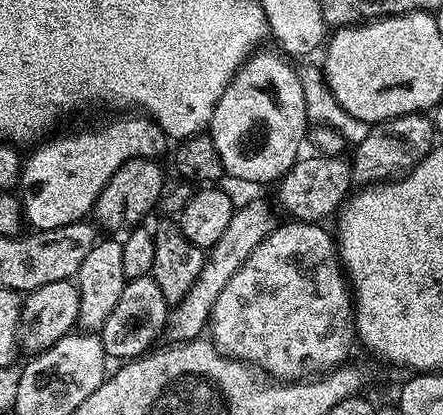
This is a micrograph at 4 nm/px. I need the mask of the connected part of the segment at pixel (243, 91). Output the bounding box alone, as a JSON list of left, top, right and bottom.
[207,50,307,184]

